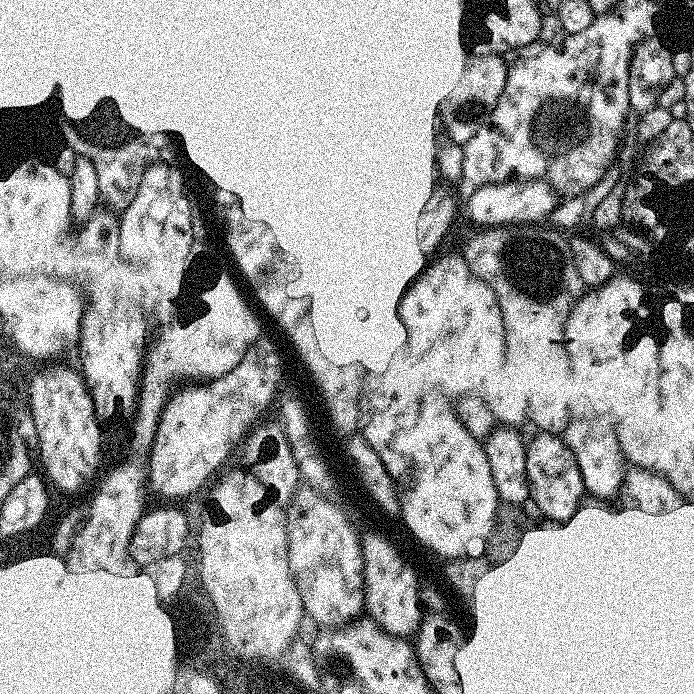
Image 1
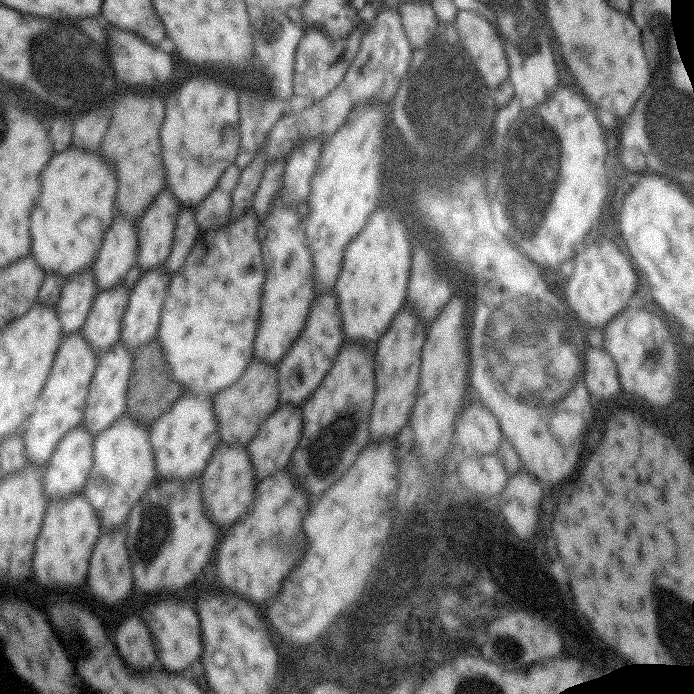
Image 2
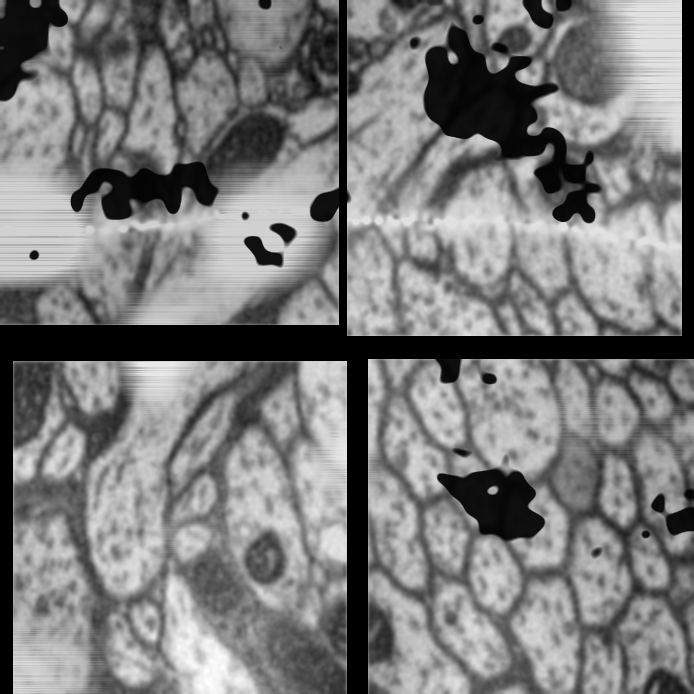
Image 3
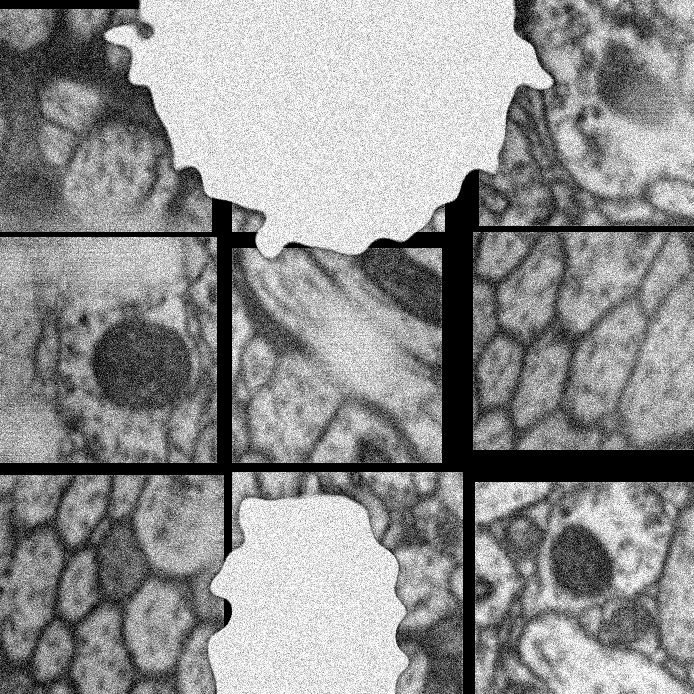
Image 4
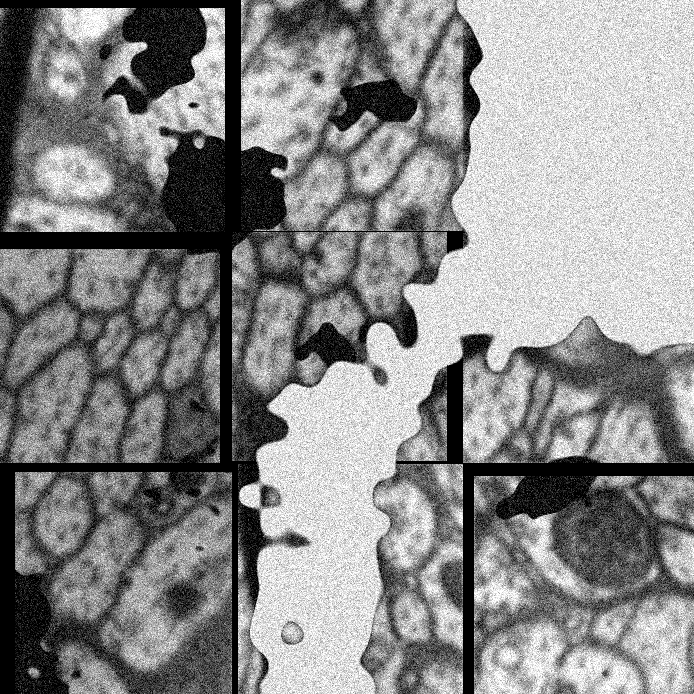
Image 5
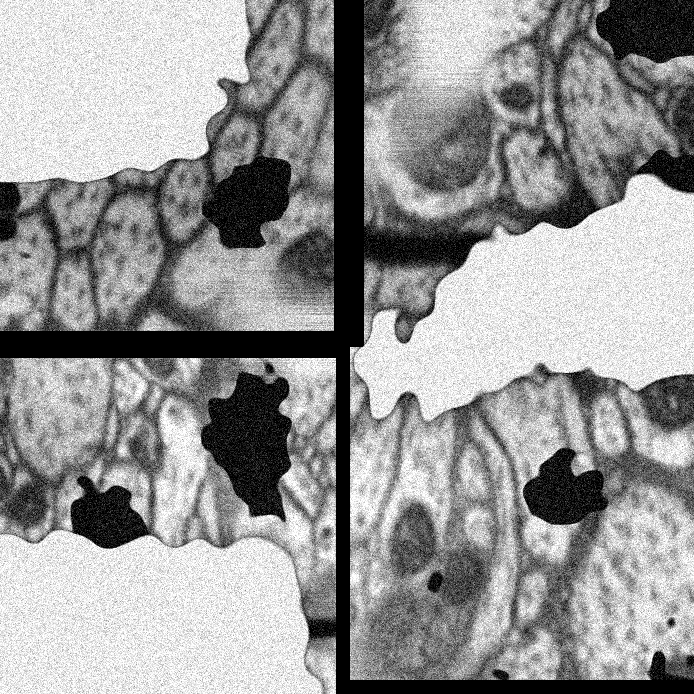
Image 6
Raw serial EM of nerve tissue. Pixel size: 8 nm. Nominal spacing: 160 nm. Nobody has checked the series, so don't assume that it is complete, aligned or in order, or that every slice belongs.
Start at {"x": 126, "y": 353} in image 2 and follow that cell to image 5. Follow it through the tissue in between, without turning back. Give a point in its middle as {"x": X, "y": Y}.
{"x": 144, "y": 444}

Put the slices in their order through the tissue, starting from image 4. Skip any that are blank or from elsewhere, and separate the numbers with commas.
4, 1, 3, 6, 5, 2

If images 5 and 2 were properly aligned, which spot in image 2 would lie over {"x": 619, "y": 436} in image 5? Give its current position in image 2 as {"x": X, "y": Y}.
{"x": 316, "y": 203}

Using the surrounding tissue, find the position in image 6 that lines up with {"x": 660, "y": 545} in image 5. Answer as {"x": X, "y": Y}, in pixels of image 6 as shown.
{"x": 494, "y": 138}

